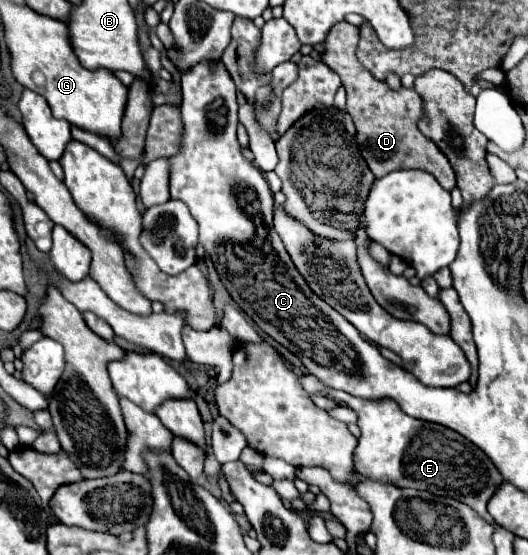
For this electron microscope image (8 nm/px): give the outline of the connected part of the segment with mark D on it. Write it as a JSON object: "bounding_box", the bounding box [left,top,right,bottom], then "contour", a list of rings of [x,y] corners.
{"bounding_box":[324,21,456,189],"contour":[[[346,21],[338,23],[336,29],[332,29],[324,41],[324,63],[340,75],[342,85],[346,87],[346,111],[354,119],[356,141],[370,171],[376,179],[380,179],[398,169],[422,169],[432,173],[444,189],[454,189],[456,179],[452,167],[448,165],[448,159],[418,129],[418,121],[424,117],[422,97],[414,89],[392,91],[386,83],[374,79],[372,73],[356,57],[358,37],[360,33],[356,25],[350,25]]]}

